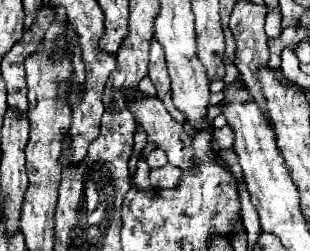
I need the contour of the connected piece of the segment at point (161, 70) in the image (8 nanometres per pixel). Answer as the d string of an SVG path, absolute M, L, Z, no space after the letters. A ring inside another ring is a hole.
M155 38L150 45L149 59L149 79L157 87L158 98L161 99L165 108L177 123L185 123L185 117L177 111L173 104L165 54L162 46Z

